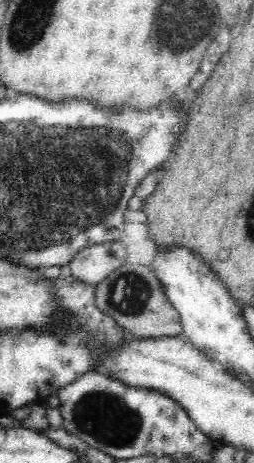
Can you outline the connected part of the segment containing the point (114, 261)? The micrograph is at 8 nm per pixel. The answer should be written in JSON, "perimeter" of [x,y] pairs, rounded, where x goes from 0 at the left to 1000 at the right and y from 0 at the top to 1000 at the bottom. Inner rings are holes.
{"perimeter":[[[469,521],[370,527],[315,540],[268,570],[287,603],[378,616],[492,570],[500,542]]]}

